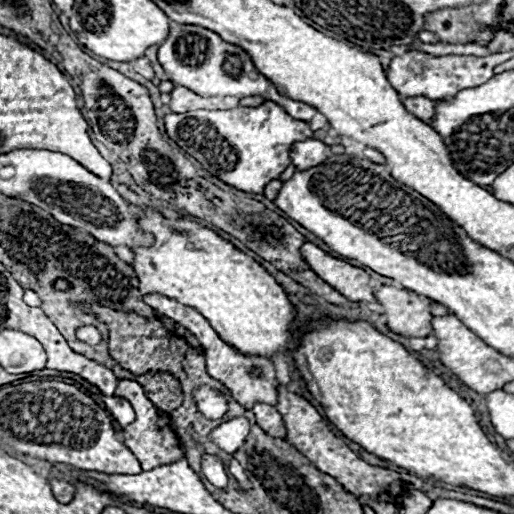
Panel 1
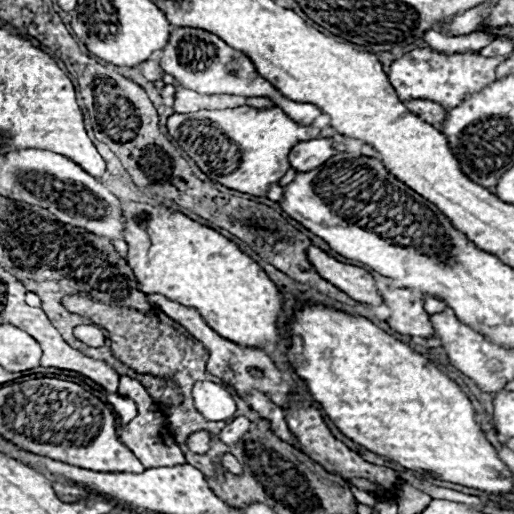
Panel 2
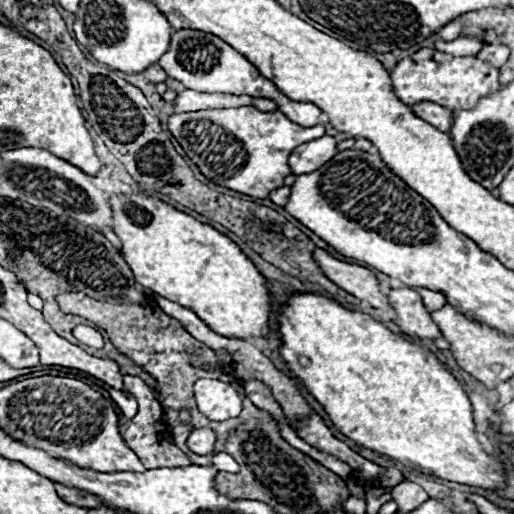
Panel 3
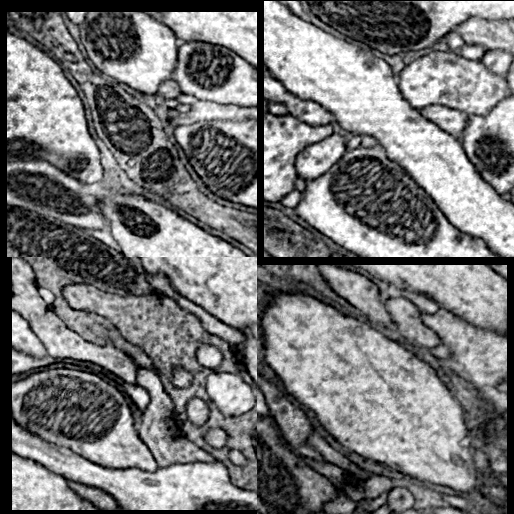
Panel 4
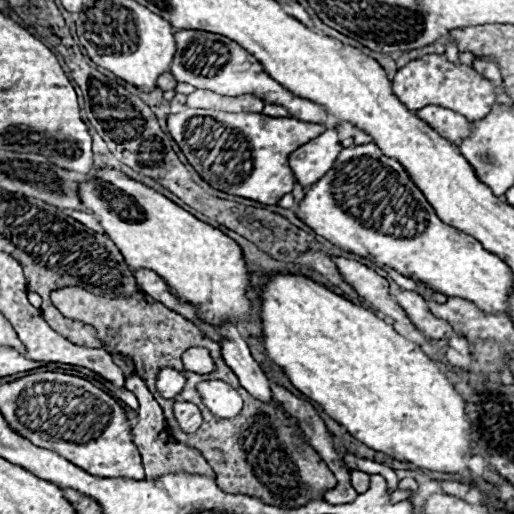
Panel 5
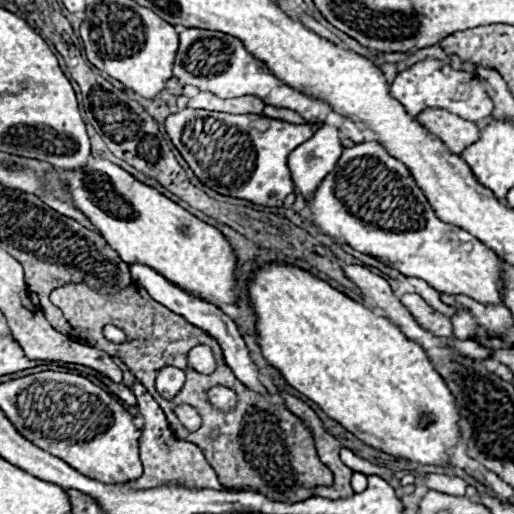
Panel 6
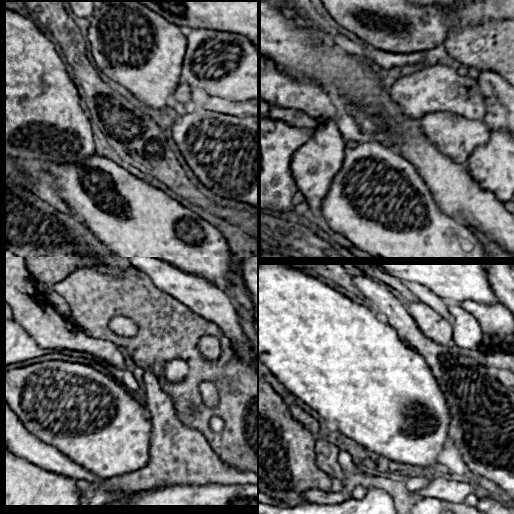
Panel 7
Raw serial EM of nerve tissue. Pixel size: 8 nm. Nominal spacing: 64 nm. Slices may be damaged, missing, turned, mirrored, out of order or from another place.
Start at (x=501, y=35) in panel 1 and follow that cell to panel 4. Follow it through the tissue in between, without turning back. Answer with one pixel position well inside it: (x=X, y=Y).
(x=499, y=62)

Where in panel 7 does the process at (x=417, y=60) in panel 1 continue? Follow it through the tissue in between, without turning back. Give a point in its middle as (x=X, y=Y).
(x=437, y=88)

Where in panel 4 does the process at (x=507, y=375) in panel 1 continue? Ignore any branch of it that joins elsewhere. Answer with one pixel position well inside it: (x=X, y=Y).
(x=488, y=359)

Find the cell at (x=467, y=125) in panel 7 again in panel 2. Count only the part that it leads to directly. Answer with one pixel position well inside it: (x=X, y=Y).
(x=431, y=113)

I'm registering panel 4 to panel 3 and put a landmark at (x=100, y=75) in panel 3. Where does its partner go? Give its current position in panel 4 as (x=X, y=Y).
(x=106, y=86)

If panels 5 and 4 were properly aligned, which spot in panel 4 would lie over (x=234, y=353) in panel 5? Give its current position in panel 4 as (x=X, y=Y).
(x=245, y=348)

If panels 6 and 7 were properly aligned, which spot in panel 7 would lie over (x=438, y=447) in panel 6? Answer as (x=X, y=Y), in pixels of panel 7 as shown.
(x=439, y=455)

